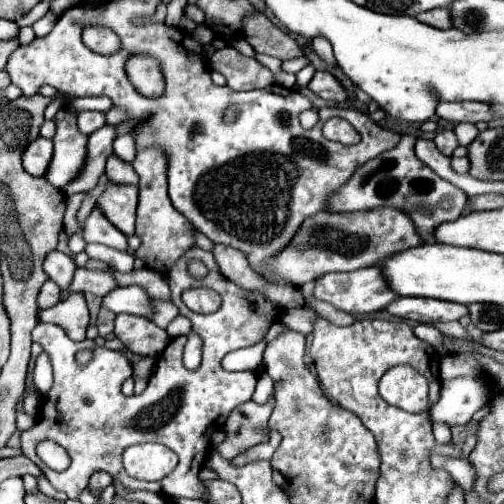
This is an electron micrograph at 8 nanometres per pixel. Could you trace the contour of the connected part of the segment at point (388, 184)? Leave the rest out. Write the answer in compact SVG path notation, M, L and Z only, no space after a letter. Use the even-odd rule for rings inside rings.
M404 134L402 142L376 156L368 164L360 166L354 176L330 198L330 212L352 212L352 210L372 210L382 206L394 206L412 218L420 238L424 242L434 242L436 226L456 220L466 204L466 194L454 184L436 176L424 162L420 162L414 154L416 136Z

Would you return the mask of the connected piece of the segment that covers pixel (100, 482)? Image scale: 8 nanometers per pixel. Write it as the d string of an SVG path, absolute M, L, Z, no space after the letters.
M98 471L91 476L88 488L94 496L99 497L102 490L110 484L112 484L111 476L104 471Z

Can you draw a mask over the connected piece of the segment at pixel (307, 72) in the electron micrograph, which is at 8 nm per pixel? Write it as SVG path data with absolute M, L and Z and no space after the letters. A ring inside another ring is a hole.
M308 64L306 68L302 68L298 74L296 74L296 86L300 86L300 88L306 88L308 86L308 82L312 80L312 76L314 76L314 66L312 64Z

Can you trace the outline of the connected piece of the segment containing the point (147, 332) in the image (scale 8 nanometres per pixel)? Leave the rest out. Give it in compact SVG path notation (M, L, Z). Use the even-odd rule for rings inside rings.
M118 314L114 322L114 334L124 348L138 356L160 356L170 338L166 330L158 328L152 320L132 314Z

